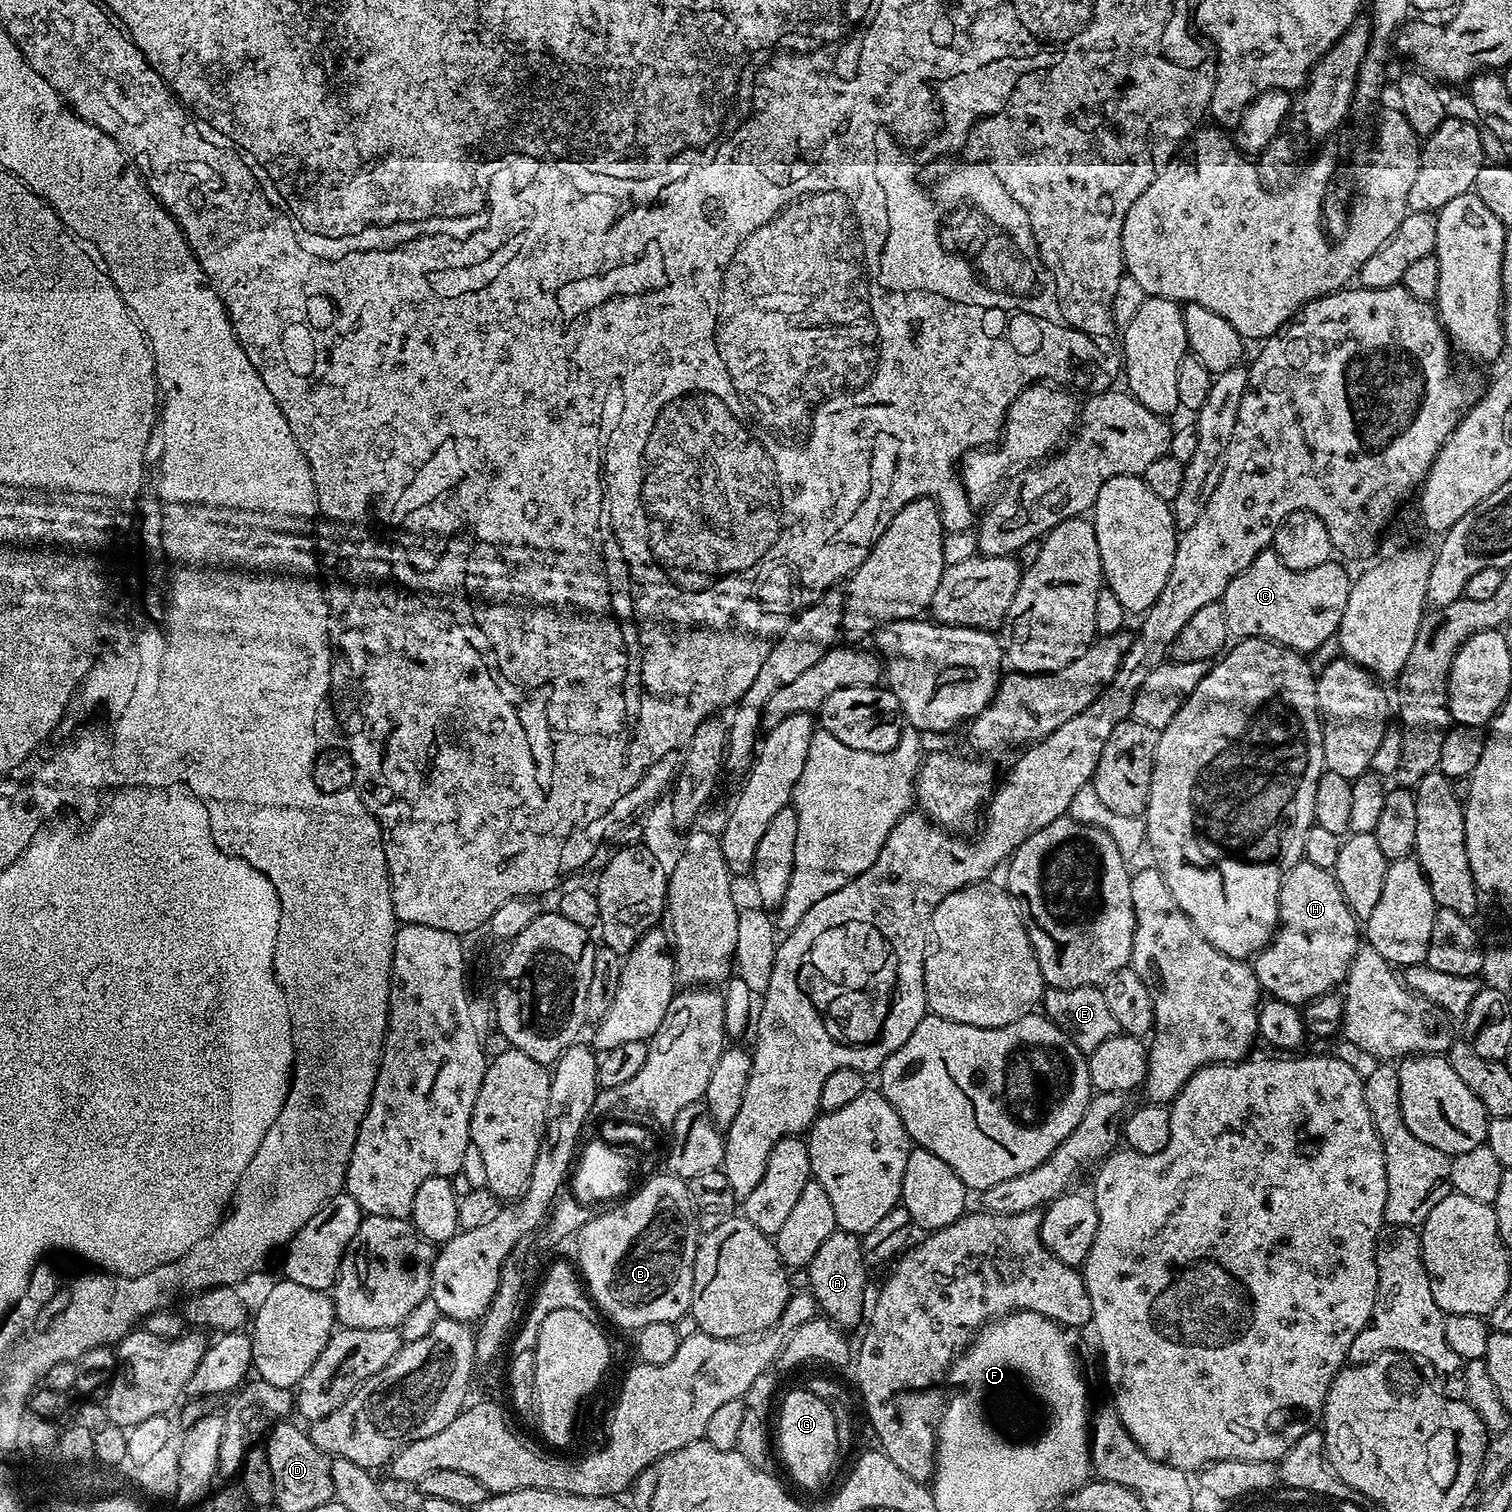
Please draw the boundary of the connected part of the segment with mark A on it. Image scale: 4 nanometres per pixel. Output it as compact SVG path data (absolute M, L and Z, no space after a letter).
M839 1230L832 1232L830 1238L822 1242L818 1254L814 1254L814 1258L808 1263L806 1269L809 1284L807 1287L812 1297L815 1298L819 1311L833 1324L844 1330L854 1327L860 1319L863 1321L866 1316L864 1287L868 1284L870 1272L864 1262L860 1241L861 1237L855 1236L853 1232Z

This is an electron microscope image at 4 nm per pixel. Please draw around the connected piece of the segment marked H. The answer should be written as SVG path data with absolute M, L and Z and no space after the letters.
M1303 859L1284 875L1276 935L1271 944L1256 953L1251 966L1261 989L1271 999L1303 1006L1343 985L1360 947L1361 925L1350 910L1335 875Z

